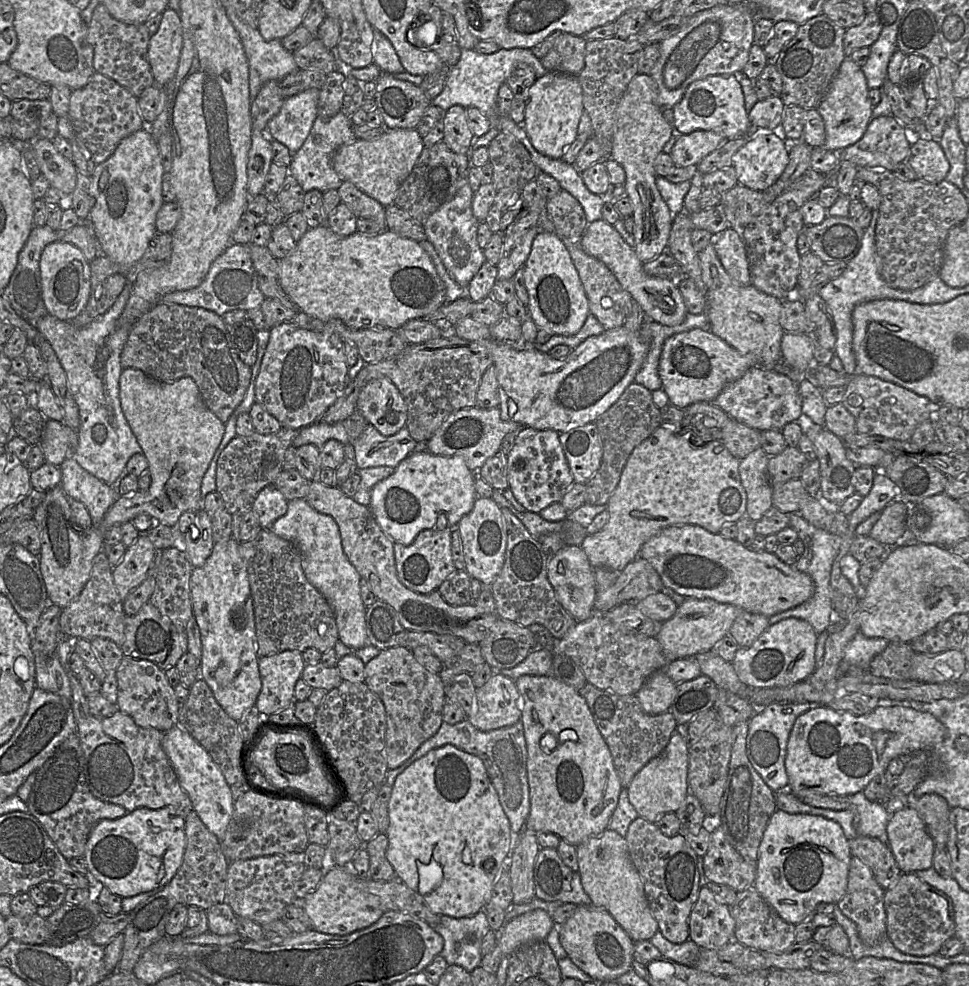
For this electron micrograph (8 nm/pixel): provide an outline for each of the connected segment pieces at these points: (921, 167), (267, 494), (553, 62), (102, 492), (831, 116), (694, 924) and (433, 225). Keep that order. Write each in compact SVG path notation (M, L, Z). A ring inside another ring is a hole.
M917 136L913 139L906 162L915 172L916 179L930 184L944 180L950 165L939 141L929 136Z
M269 484L257 494L252 510L262 528L270 528L278 518L286 514L288 501L273 484Z
M560 33L551 49L540 59L547 71L578 75L585 65L585 46L583 36Z
M67 457L60 465L60 487L70 500L81 502L87 508L93 525L103 520L108 509L121 497L116 485L108 485L84 470L72 457Z
M847 57L832 80L825 96L817 107L822 116L826 139L825 150L843 150L855 144L864 135L872 116L873 106L868 96L869 88L862 68Z
M702 886L689 917L689 939L701 949L717 949L734 940L734 928L731 906Z
M469 183L464 184L456 195L441 205L423 223L426 238L432 243L451 278L461 287L467 288L469 282L486 262L484 250L477 241L480 222L472 211L473 190Z

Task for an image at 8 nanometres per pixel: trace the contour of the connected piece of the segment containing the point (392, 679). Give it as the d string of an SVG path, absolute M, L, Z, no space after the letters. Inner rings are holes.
M397 646L383 649L365 664L364 682L383 702L386 711L386 760L388 769L407 761L439 730L446 700L440 675L432 673L414 657L412 650Z

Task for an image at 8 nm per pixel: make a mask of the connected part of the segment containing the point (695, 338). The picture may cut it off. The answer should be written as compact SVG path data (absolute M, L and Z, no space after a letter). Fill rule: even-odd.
M695 328L670 336L664 342L658 372L662 381L661 389L666 392L669 404L684 409L693 403L712 402L725 386L743 377L751 367L757 366L750 357L742 355L710 330Z

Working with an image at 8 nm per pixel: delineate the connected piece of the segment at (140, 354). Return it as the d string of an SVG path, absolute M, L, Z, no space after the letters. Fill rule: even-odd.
M162 302L135 322L121 351L120 362L123 369L137 368L163 382L191 377L206 406L223 423L242 402L252 377L252 366L238 354L221 316L202 307Z

